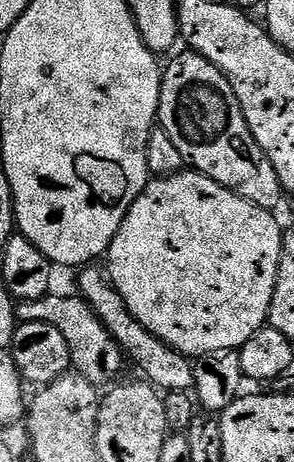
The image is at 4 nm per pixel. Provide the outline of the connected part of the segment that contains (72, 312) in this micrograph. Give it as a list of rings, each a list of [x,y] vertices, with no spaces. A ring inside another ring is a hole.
[[[48,294],[40,300],[25,300],[18,305],[17,316],[23,322],[45,322],[49,326],[57,326],[65,342],[69,342],[72,369],[83,376],[90,384],[96,386],[111,386],[120,379],[125,365],[125,357],[118,342],[109,334],[101,318],[95,313],[82,295],[55,296]]]

